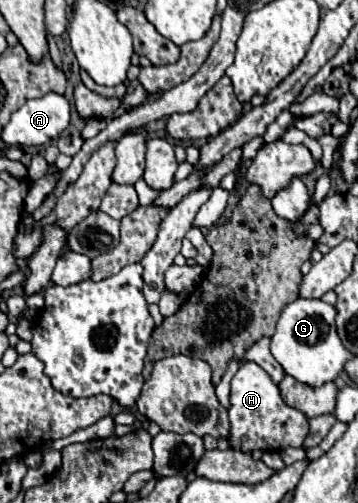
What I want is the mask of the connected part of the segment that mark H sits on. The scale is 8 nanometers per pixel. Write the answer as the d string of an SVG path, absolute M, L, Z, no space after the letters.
M245 361L231 379L231 407L229 413L229 445L241 451L283 451L285 447L303 447L305 437L309 435L309 421L303 411L289 407L279 393L277 383L263 371L257 363Z

